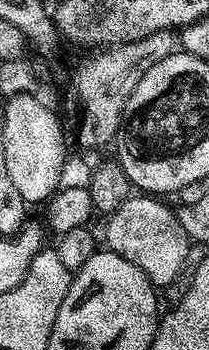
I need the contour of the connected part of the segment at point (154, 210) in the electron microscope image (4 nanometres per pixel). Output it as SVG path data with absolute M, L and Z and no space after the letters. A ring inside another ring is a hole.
M131 196L116 212L109 215L106 246L124 256L128 264L136 264L155 287L164 288L176 280L176 272L188 265L192 240L180 224L177 213L165 206L165 201L154 196ZM142 197L142 198L138 198Z

